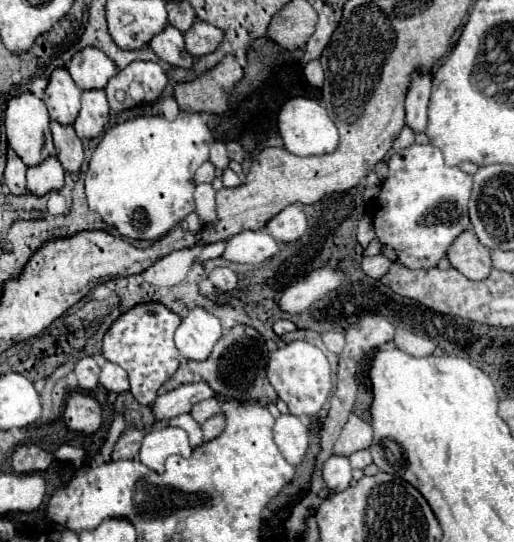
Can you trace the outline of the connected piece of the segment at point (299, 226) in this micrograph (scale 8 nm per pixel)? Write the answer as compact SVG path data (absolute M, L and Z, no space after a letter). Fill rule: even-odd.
M292 204L284 210L280 210L272 220L268 220L268 224L264 226L264 230L276 240L276 242L294 242L298 240L304 230L306 230L308 222L306 216L302 212L300 206Z

